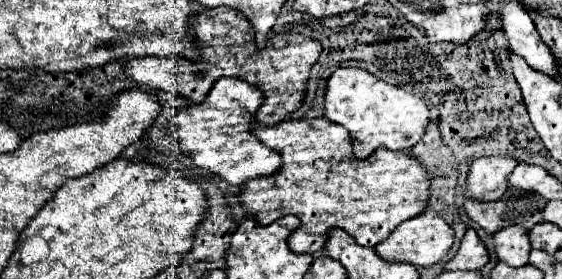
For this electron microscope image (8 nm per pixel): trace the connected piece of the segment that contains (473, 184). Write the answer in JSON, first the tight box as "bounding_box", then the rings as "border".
{"bounding_box":[467,156,519,200],"border":[[[509,156],[477,158],[467,176],[467,198],[499,200],[507,186],[507,178],[519,162]]]}

